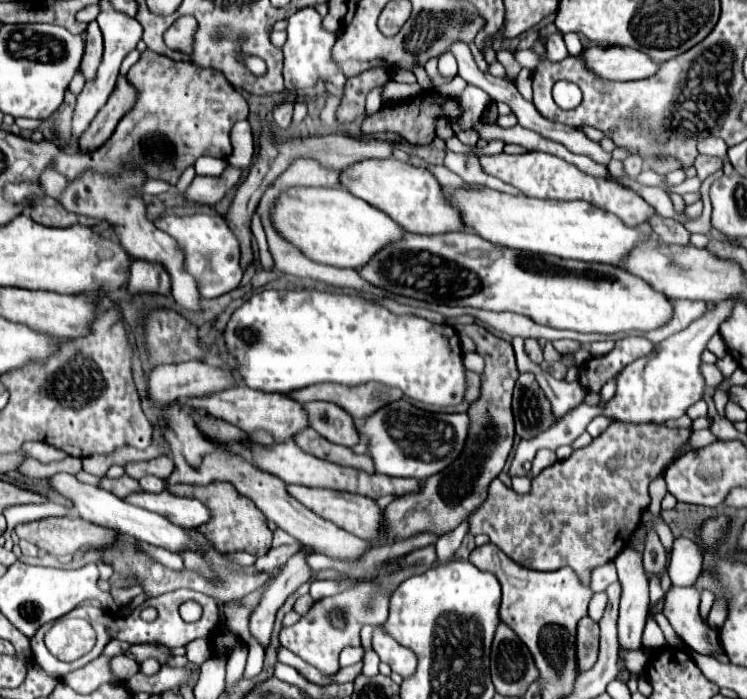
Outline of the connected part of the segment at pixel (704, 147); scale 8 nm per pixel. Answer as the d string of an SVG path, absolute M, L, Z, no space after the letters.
M707 136L699 142L699 154L711 154L711 156L727 156L727 144L721 138Z

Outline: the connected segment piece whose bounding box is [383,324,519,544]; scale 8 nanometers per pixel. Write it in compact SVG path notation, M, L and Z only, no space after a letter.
M459 324L457 332L467 334L475 342L475 352L485 360L485 370L481 374L481 394L475 402L469 404L467 410L467 416L471 418L467 434L467 450L449 468L429 476L423 482L421 492L399 496L383 510L383 524L389 526L387 544L401 542L419 532L435 532L443 536L453 528L457 528L469 514L473 514L485 502L489 482L503 470L507 456L513 448L515 424L513 424L511 396L519 376L515 366L513 346L493 336L479 324L469 324L469 326Z

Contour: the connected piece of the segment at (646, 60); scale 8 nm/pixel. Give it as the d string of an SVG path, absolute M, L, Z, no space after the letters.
M589 46L581 50L579 58L593 74L619 82L649 78L659 70L659 64L647 54L621 46Z

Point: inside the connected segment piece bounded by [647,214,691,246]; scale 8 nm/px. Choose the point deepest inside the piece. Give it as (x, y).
(669, 231)

